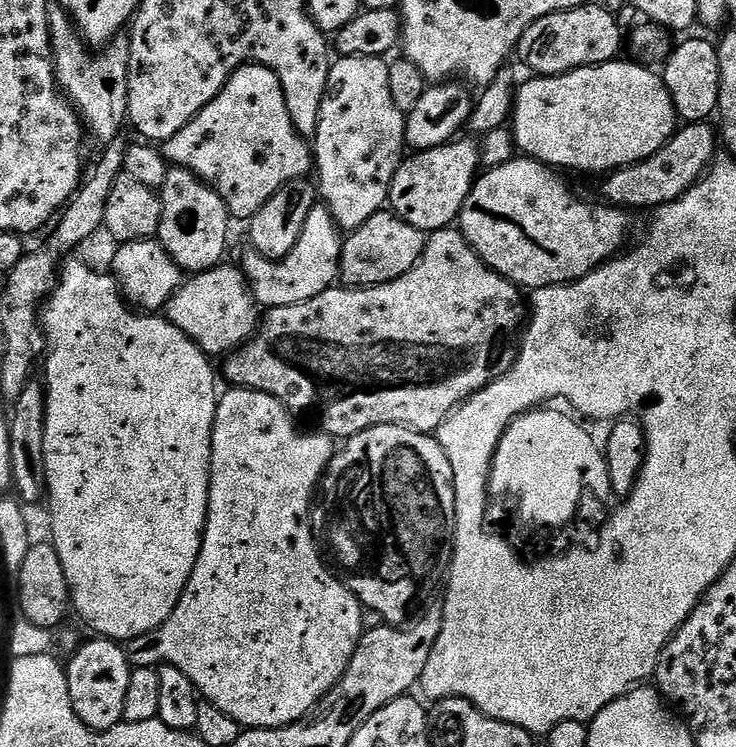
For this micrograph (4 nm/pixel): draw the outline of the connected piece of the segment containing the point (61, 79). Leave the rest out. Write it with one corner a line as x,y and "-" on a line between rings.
59,2
48,5
48,25
50,26
50,46
52,47
52,61
56,71
56,85
68,98
69,104
76,110
85,133
96,140
101,140
101,145
113,144
126,128
128,118
128,87
130,86
130,50
127,39
117,38
111,44
101,47
97,56
92,56
93,49
85,44
72,17
64,11

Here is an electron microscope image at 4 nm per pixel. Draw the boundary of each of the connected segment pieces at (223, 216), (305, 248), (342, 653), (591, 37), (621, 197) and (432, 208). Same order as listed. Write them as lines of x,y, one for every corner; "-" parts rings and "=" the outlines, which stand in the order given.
169,167
166,182
162,182
158,191
162,202
162,222
160,223
158,239
166,250
166,254
170,254
170,258
174,258
176,265
188,274
209,272
211,268
217,268
225,259
224,251
228,248
230,217
226,202
222,202
220,195
188,168
=
323,206
312,208
310,218
306,218
306,226
302,226
302,234
289,256
282,260
267,260
259,252
249,251
249,256
242,263
242,271
252,297
257,305
270,309
294,306
322,294
337,283
341,247
342,232
336,227
330,210
=
235,386
227,389
229,392
219,397
216,402
214,414
214,430
212,431
212,473
210,474
210,498
208,499
208,517
204,527
204,541
202,550
198,554
198,562
190,574
190,582
186,590
182,590
182,598
178,606
174,606
174,614
166,618
162,627
154,632
139,636
136,640
129,641
131,661
138,666
156,666
163,661
165,664
178,666
190,682
194,682
197,692
207,703
218,706
222,714
230,714
234,722
240,724
241,729
254,728
284,728
288,724
297,724
307,716
309,710
336,683
347,670
350,658
354,658
354,650
358,646
361,636
366,629
362,626
364,608
360,600
345,586
339,575
330,571
329,565
320,561
321,553
318,551
318,541
314,535
314,520
308,517
308,511
313,511
314,496
312,491
317,491
322,477
334,455
333,437
327,434
316,436
303,436
296,432
294,417
287,408
282,406
270,394
255,392
249,388
=
596,2
586,6
550,14
526,30
520,39
518,57
536,76
561,76
576,68
593,64
608,64
617,59
620,52
620,24
=
685,123
677,127
676,133
650,158
625,168
617,168
607,173
604,185
600,192
605,201
613,208
633,210
632,208
649,208
655,210
664,204
682,198
682,194
691,188
707,173
710,165
717,159
716,144
718,148
718,132
711,123
698,124
=
453,139
437,148
413,151
394,174
394,182
390,186
390,194
388,195
390,211
398,218
402,218
402,222
410,222
410,226
414,226
419,232
431,234
443,228
453,227
459,221
460,211
470,190
476,185
477,175
482,168
481,145
475,139
472,139
475,142
460,139

